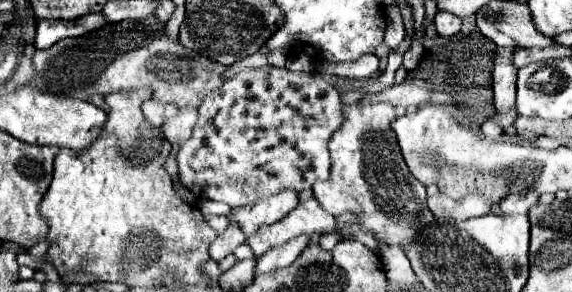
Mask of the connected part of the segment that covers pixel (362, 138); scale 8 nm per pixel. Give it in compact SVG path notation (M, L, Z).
M353 104L343 106L343 116L343 126L329 140L331 178L327 182L315 182L313 194L333 216L355 212L359 226L371 232L377 242L405 246L435 216L427 208L425 186L409 172L391 130L395 110L391 104Z

